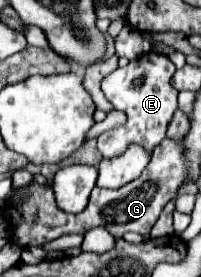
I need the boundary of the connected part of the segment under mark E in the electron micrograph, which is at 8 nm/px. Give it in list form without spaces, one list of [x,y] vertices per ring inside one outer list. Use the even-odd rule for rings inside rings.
[[[150,51],[134,61],[130,61],[126,67],[118,67],[114,73],[110,73],[102,81],[102,91],[106,99],[112,103],[114,111],[126,113],[126,123],[120,127],[114,127],[98,137],[98,149],[104,157],[114,157],[120,155],[130,143],[138,143],[146,147],[146,151],[152,151],[164,137],[166,137],[166,127],[178,109],[178,91],[170,85],[170,79],[174,75],[176,67],[174,63],[156,51]],[[142,79],[140,85],[136,81]]]

